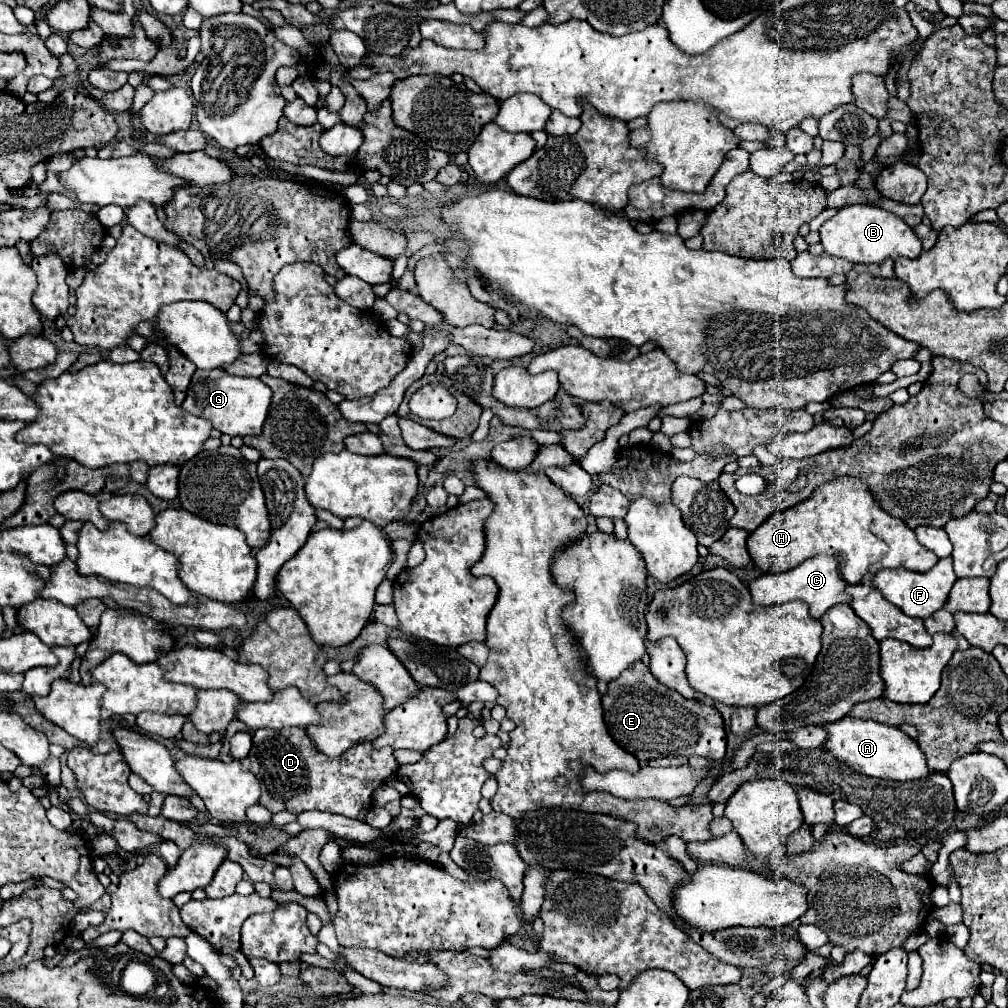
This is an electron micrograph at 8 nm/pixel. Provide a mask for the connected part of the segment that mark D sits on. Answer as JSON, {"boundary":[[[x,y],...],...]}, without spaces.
{"boundary":[[[303,728],[257,730],[253,734],[249,762],[251,772],[261,782],[261,804],[271,812],[287,810],[299,814],[305,810],[321,810],[361,822],[365,822],[365,814],[371,808],[373,790],[399,768],[391,748],[373,752],[371,758],[371,744],[355,744],[355,748],[349,748],[339,758],[329,758],[315,748]]]}

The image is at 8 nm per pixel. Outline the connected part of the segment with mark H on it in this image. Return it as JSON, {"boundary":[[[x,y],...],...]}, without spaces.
{"boundary":[[[845,476],[821,484],[809,500],[789,508],[787,512],[777,512],[771,518],[767,518],[755,532],[749,534],[747,550],[753,558],[753,564],[759,570],[773,574],[787,572],[813,556],[839,556],[843,578],[849,584],[869,584],[873,576],[885,568],[907,568],[913,572],[927,572],[939,560],[917,542],[915,532],[907,528],[903,520],[889,516],[887,512],[883,512],[883,508],[879,508],[879,504],[875,504],[871,492],[863,482]]]}

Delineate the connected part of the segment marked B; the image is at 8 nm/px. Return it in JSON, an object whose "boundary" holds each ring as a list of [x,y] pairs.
{"boundary":[[[853,204],[841,208],[821,228],[821,244],[827,254],[849,260],[853,264],[879,264],[885,258],[915,258],[921,254],[921,240],[895,214],[885,212],[873,204]]]}

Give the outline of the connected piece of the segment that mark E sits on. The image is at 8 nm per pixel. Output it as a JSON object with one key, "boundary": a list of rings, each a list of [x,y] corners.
{"boundary":[[[643,662],[633,664],[619,680],[609,684],[603,696],[603,710],[613,740],[637,760],[665,756],[703,756],[707,760],[721,760],[725,756],[727,734],[721,714],[713,706],[687,700],[679,692],[659,684]]]}

